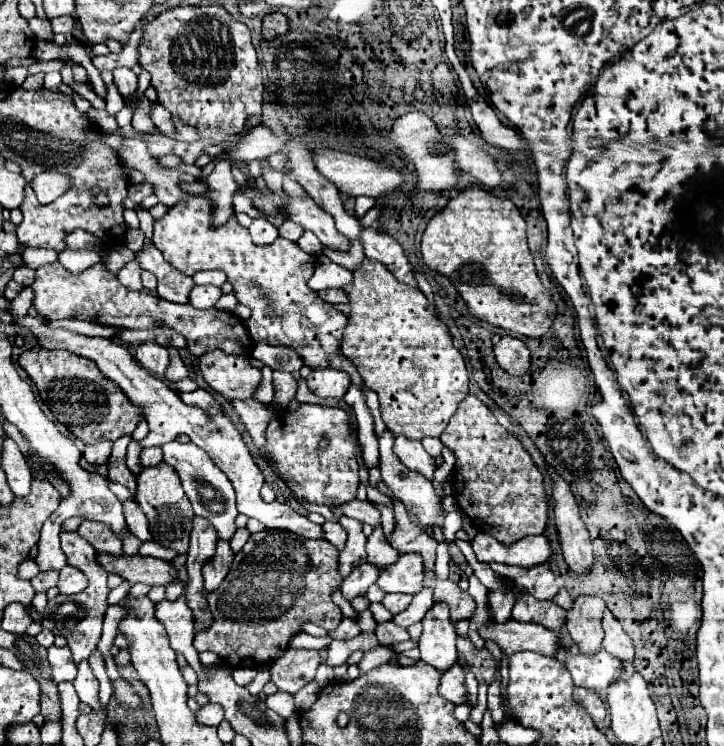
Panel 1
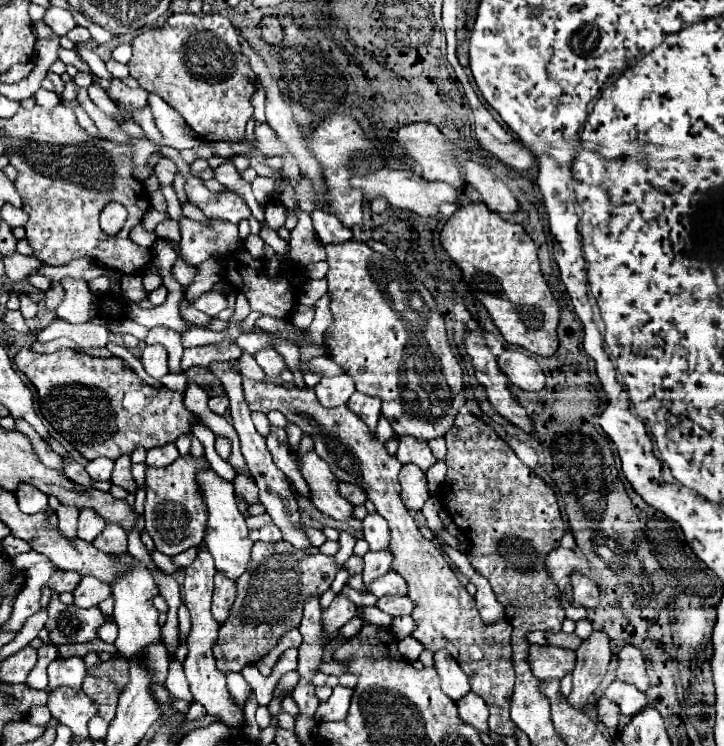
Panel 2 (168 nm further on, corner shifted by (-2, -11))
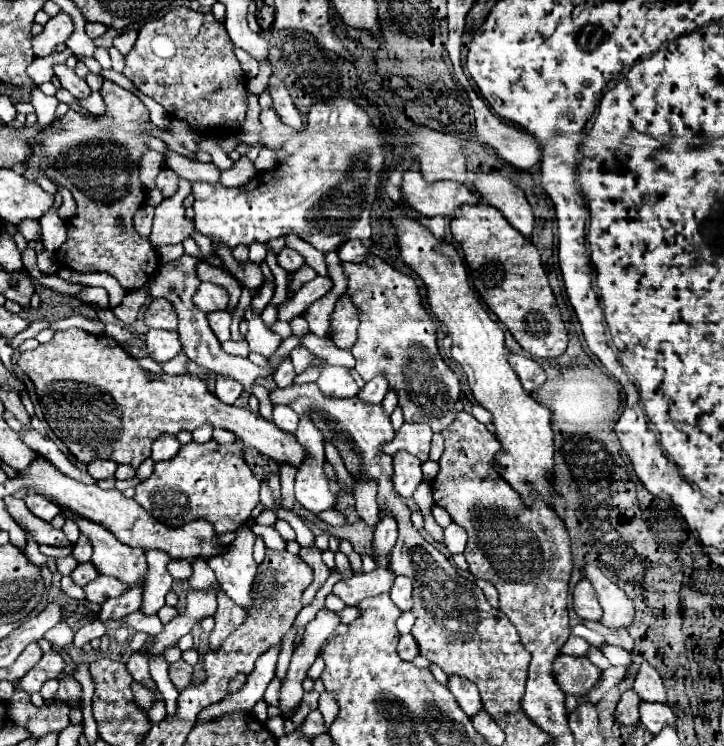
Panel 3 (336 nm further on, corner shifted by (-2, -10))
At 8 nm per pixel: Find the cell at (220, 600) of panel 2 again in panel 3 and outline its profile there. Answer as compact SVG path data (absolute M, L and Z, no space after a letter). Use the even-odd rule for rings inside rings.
M220 591L218 595L218 611L216 611L216 627L210 633L210 649L220 647L220 643L224 643L224 639L236 631L236 627L240 627L240 623L244 623L246 613L242 607L238 607L236 603L232 603L232 599L228 599L228 595L224 595Z

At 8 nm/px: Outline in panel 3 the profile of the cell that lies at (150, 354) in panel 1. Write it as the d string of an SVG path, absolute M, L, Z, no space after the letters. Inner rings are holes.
M150 329L146 335L146 347L156 361L168 361L180 353L182 345L180 345L176 331Z

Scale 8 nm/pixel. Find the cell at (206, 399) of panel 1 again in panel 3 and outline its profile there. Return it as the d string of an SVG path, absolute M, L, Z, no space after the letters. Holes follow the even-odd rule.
M218 375L216 379L216 397L224 403L234 403L240 393L244 391L244 387L240 387L240 383L236 383L236 379L228 379L228 375Z

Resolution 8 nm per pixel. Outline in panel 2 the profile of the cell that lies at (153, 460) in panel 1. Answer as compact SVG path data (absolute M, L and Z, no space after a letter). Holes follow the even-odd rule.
M164 444L164 448L150 448L148 450L148 458L146 464L154 466L154 468L164 468L168 464L172 464L178 458L178 450L174 444Z

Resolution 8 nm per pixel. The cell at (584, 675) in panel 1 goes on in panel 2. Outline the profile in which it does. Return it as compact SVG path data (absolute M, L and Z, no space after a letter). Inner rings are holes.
M614 680L608 686L608 690L604 690L604 698L616 702L616 706L620 708L620 712L624 716L634 716L636 712L640 712L642 708L648 706L644 692L640 692L636 686L624 684L620 680Z

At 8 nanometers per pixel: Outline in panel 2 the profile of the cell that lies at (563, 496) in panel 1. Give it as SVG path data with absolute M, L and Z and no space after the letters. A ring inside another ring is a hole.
M578 572L570 578L572 582L572 602L576 606L584 606L584 608L596 608L598 600L600 600L600 590L596 588L596 584L592 584L592 580L588 580L588 576L580 576Z

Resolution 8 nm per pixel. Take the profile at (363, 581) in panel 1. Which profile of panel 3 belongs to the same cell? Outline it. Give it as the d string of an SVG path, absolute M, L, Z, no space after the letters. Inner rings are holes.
M388 507L380 509L380 523L374 527L374 553L378 555L378 565L388 565L388 555L396 543L396 519L388 515Z

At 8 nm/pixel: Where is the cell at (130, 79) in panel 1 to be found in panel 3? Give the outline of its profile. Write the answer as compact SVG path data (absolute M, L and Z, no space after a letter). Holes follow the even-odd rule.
M112 81L104 83L99 92L104 99L106 111L102 115L82 115L70 109L64 119L56 123L56 131L46 139L46 143L40 145L26 161L24 177L34 181L36 173L44 173L48 179L68 187L76 199L76 215L70 219L70 225L66 225L68 239L56 251L60 265L68 265L70 269L84 273L108 273L116 277L124 289L138 289L154 275L158 267L156 249L146 239L138 237L132 227L132 215L140 209L146 197L146 189L138 179L138 165L142 155L148 151L146 137L150 135L150 115L136 95Z

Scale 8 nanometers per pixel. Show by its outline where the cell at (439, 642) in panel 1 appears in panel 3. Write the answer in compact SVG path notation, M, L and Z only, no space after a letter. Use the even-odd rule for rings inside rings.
M450 677L450 683L448 683L448 689L452 691L452 695L456 697L460 709L468 715L468 717L474 717L476 713L482 711L482 701L480 701L480 693L478 693L478 687L466 679L460 679L460 677Z

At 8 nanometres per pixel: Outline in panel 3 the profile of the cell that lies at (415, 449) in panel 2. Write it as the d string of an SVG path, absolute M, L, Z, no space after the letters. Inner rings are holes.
M404 423L394 439L390 443L382 445L382 451L388 455L394 455L396 451L408 451L414 457L418 457L420 461L428 459L428 451L430 451L430 439L432 439L432 429L424 427L420 423Z

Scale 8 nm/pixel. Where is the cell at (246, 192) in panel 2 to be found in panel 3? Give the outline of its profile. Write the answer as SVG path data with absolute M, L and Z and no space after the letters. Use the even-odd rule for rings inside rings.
M166 153L166 167L176 171L182 179L194 183L194 181L206 181L216 183L220 179L220 169L214 163L200 163L196 159L182 157L178 153Z

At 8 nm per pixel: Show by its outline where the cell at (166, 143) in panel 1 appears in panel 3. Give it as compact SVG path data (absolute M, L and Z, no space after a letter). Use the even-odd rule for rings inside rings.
M162 169L160 175L156 177L156 187L166 199L172 197L178 191L178 175L172 169Z

